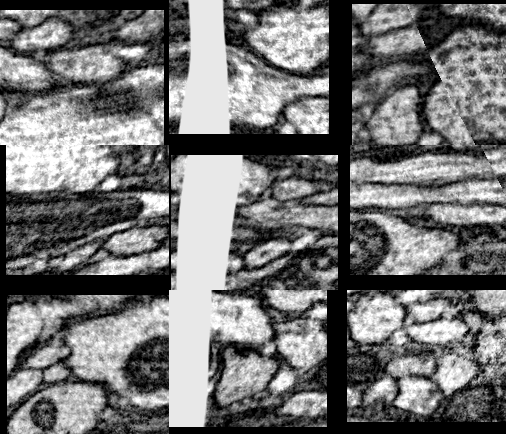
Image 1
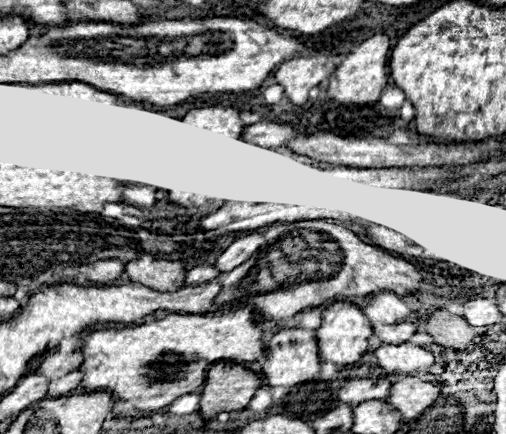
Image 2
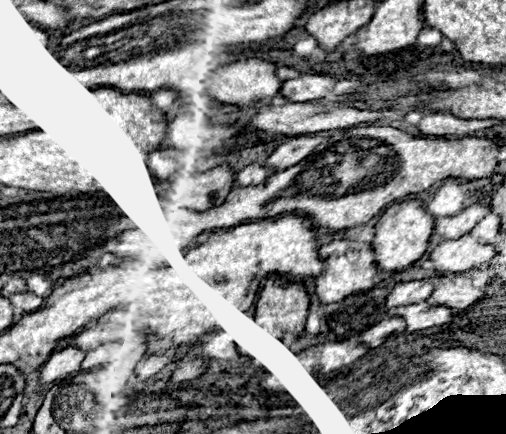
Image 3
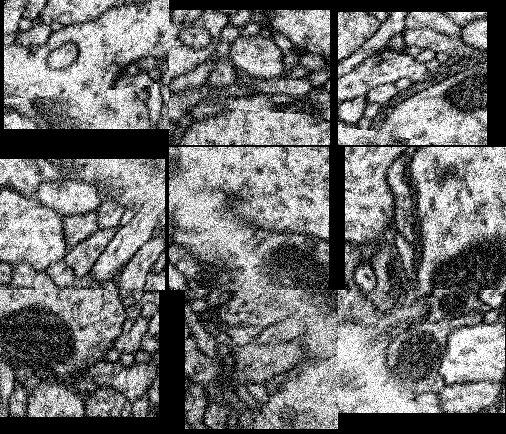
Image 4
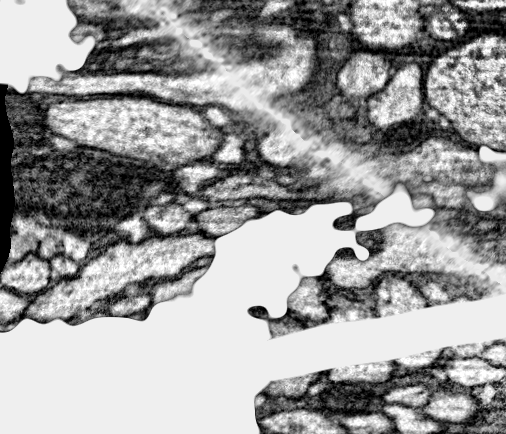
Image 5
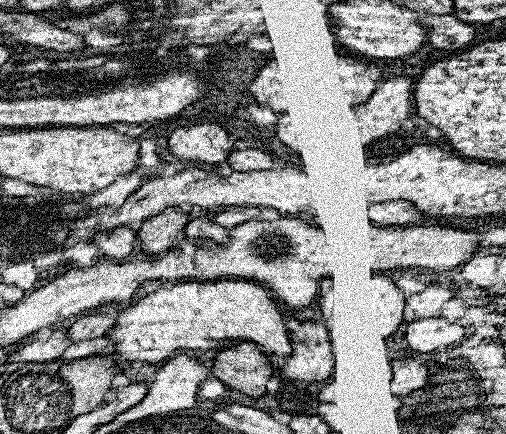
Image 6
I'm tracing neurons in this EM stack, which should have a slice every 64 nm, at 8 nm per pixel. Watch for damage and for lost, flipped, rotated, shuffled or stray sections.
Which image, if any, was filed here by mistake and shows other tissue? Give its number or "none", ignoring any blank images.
4

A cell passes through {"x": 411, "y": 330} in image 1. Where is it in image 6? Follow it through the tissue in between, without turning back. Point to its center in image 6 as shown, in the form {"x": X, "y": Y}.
{"x": 423, "y": 336}

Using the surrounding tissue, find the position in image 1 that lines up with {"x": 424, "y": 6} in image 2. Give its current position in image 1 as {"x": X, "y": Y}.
{"x": 436, "y": 28}

